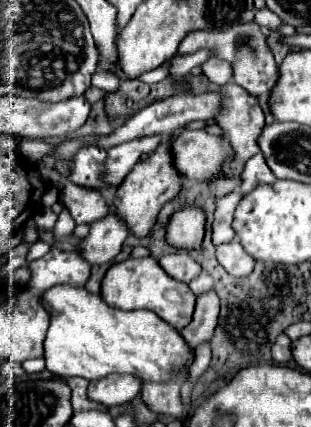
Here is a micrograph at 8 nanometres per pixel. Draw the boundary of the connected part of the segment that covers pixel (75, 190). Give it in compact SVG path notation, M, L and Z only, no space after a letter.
M66 182L60 190L60 202L64 208L68 208L70 216L76 220L76 224L92 224L94 220L108 214L106 198L96 188L78 186L74 182Z

